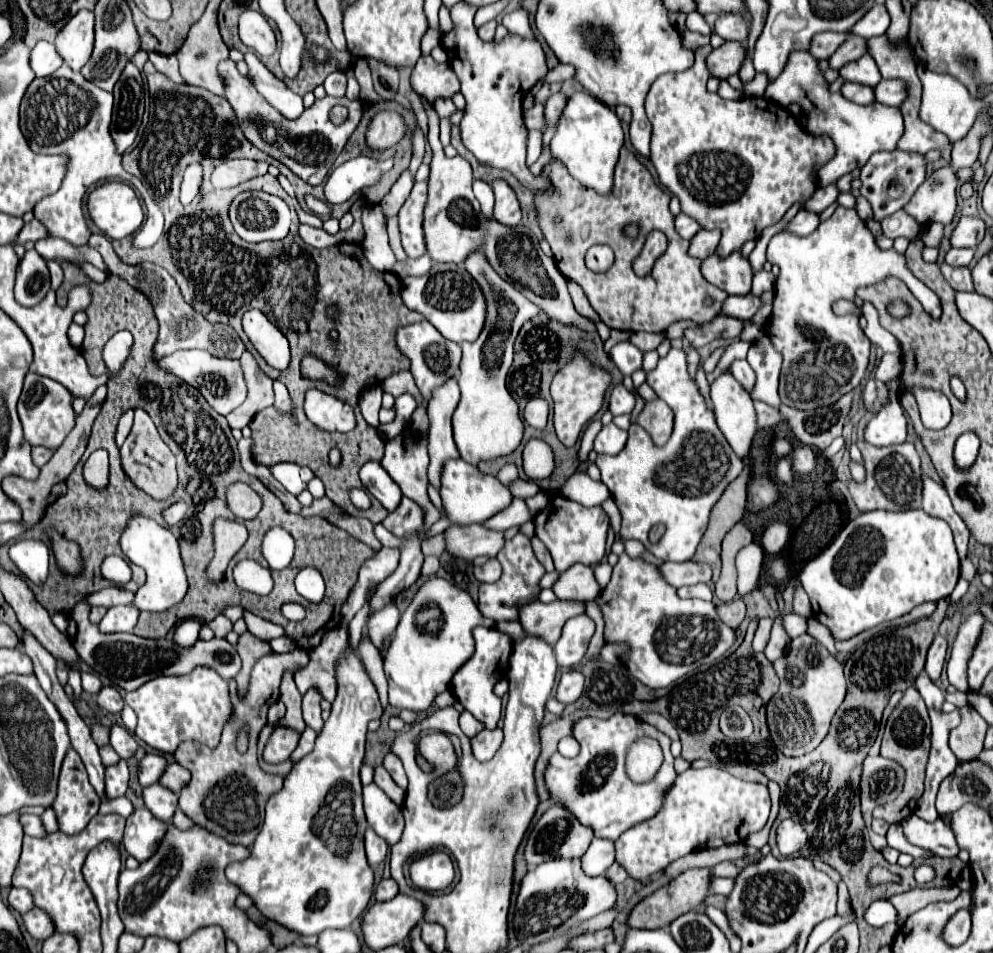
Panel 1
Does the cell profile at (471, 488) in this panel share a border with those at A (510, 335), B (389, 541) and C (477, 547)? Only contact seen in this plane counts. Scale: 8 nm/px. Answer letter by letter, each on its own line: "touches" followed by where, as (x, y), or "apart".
A: touches (467, 461)
B: apart
C: touches (467, 525)

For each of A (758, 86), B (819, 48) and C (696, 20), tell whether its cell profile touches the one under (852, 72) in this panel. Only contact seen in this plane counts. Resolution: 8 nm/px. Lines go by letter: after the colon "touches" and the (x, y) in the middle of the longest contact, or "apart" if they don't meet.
A: apart
B: apart
C: apart

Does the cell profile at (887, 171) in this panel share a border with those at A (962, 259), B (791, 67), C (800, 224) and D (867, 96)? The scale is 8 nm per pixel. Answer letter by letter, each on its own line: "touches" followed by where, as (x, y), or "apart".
A: apart
B: touches (874, 153)
C: apart
D: apart

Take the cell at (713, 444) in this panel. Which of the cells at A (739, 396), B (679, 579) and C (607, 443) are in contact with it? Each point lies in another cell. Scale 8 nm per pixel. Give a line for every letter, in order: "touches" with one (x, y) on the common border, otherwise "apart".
A: touches (725, 436)
B: touches (676, 561)
C: touches (618, 451)

